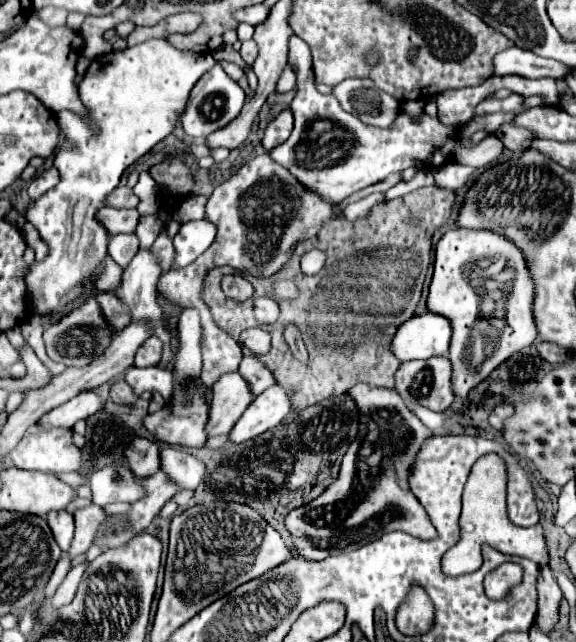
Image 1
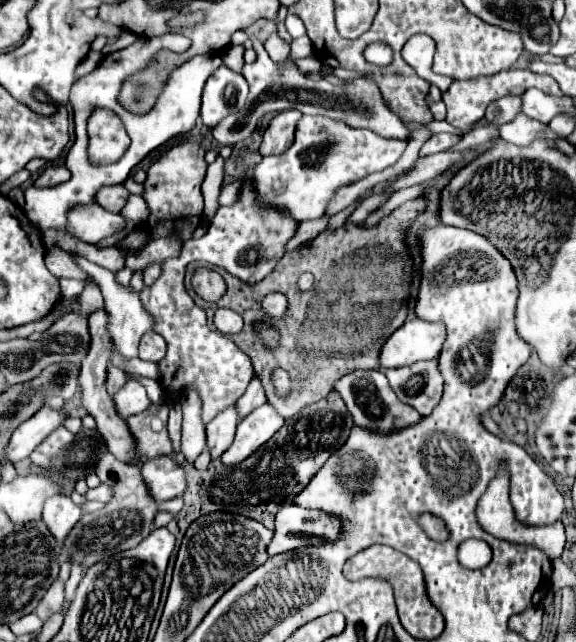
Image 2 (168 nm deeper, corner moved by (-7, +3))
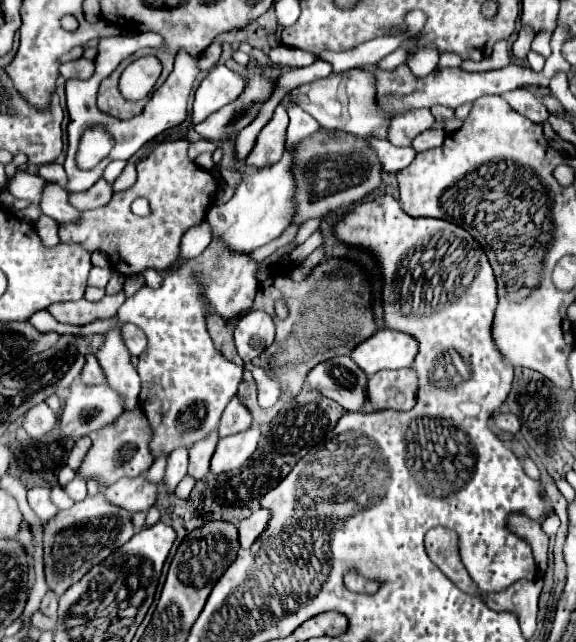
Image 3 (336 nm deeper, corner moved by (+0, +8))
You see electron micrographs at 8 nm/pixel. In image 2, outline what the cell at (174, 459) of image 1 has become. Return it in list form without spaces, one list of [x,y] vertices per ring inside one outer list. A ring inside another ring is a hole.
[[[159,456],[145,462],[141,466],[141,476],[157,502],[181,496],[185,490],[183,468],[175,462],[173,456]]]

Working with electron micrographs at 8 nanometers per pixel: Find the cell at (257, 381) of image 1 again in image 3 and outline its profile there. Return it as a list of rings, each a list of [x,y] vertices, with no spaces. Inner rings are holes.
[[[234,397],[222,413],[218,433],[220,433],[220,437],[228,437],[228,435],[234,435],[234,433],[248,429],[250,425],[252,425],[252,413],[238,397]]]

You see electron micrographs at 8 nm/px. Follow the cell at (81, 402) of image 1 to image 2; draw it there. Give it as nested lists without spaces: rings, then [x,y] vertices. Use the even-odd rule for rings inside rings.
[[[49,406],[41,408],[33,418],[29,418],[25,424],[21,424],[9,438],[9,444],[5,446],[3,458],[11,464],[17,464],[39,446],[39,442],[57,426],[63,424],[65,414],[61,410],[53,410]]]

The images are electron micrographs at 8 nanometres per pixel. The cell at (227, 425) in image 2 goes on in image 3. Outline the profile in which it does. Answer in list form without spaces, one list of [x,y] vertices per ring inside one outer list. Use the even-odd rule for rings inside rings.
[[[218,431],[208,433],[202,441],[194,443],[190,447],[190,465],[188,465],[188,473],[194,479],[202,479],[208,471],[210,471],[210,459],[214,455],[214,449],[218,445]]]

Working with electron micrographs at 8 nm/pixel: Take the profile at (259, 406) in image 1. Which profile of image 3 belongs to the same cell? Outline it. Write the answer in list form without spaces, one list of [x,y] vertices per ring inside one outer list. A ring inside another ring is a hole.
[[[254,423],[252,427],[248,427],[246,431],[242,431],[238,435],[228,435],[228,437],[220,439],[216,453],[212,457],[210,471],[212,473],[226,473],[226,471],[242,467],[244,461],[248,461],[252,457],[252,453],[256,451],[258,439],[260,439],[260,425],[258,423]]]

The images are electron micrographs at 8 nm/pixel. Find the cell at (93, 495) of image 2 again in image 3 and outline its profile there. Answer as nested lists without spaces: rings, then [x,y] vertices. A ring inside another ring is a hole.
[[[74,477],[66,487],[64,491],[74,499],[74,501],[82,501],[86,497],[86,481],[82,477]]]

